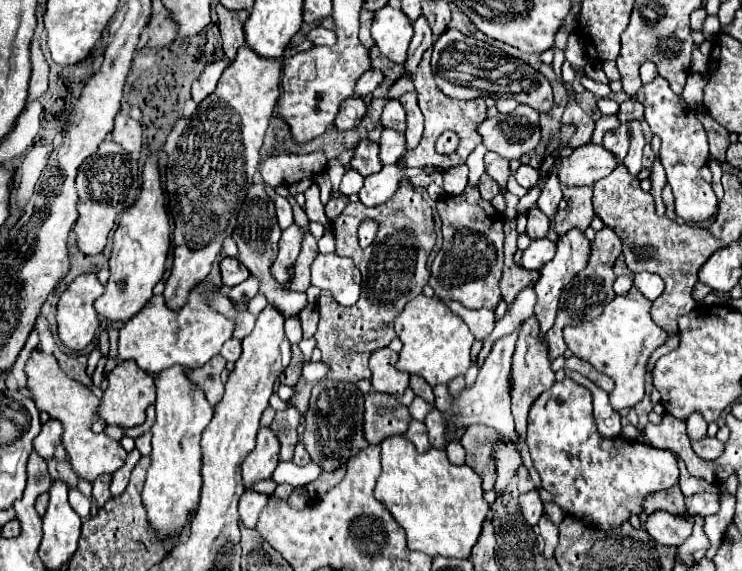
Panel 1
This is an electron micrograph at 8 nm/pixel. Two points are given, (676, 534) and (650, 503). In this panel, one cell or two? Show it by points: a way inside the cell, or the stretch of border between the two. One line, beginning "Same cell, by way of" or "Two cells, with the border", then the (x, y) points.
Two cells, with the border (649, 515), (652, 515), (654, 514), (654, 512), (657, 511), (664, 511), (669, 512), (670, 514), (689, 517)

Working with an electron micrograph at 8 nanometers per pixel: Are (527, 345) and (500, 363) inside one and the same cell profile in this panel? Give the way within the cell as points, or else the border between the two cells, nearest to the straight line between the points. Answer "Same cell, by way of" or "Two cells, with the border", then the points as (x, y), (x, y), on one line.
Two cells, with the border (523, 323), (523, 330), (520, 332), (516, 351), (512, 358), (510, 377), (511, 413), (515, 420), (516, 432), (519, 438), (523, 440)

